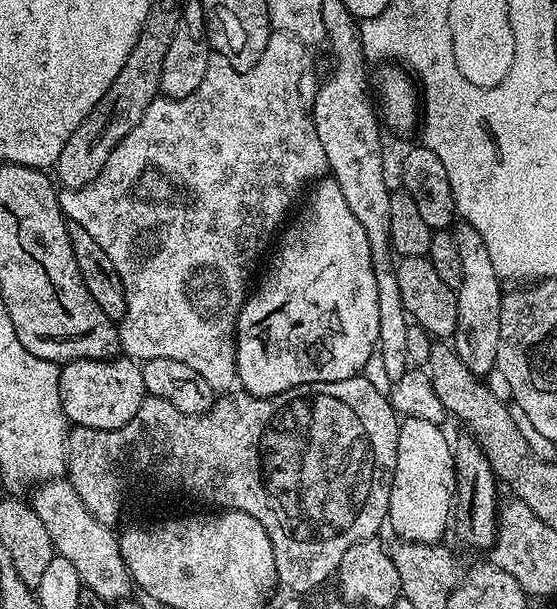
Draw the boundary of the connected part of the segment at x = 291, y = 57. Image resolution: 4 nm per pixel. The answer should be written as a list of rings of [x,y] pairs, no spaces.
[[[273,32],[272,38],[266,43],[266,51],[262,51],[262,59],[258,59],[254,68],[247,71],[235,69],[221,53],[209,52],[206,75],[202,83],[198,83],[198,91],[182,99],[156,96],[150,103],[150,107],[146,107],[146,115],[138,119],[138,127],[134,127],[134,131],[130,131],[130,135],[126,135],[126,139],[122,139],[122,143],[118,143],[114,151],[110,151],[110,159],[106,159],[106,167],[88,188],[59,190],[60,209],[65,218],[69,222],[86,227],[86,231],[94,235],[94,240],[102,246],[102,251],[110,255],[115,269],[118,270],[118,276],[122,279],[122,287],[126,295],[126,311],[124,318],[118,322],[118,328],[123,356],[137,363],[150,359],[178,359],[189,367],[194,367],[194,371],[198,371],[198,375],[202,375],[202,379],[210,383],[213,391],[228,391],[237,384],[236,324],[244,302],[248,299],[250,292],[248,284],[251,283],[252,272],[256,269],[255,261],[267,251],[268,244],[270,249],[278,230],[293,212],[292,204],[296,200],[297,202],[301,200],[302,194],[309,188],[310,183],[321,180],[329,172],[326,151],[322,151],[318,131],[314,131],[306,97],[304,101],[303,95],[300,94],[300,76],[304,73],[304,52],[306,52],[306,46],[303,42],[290,33],[281,32]]]

